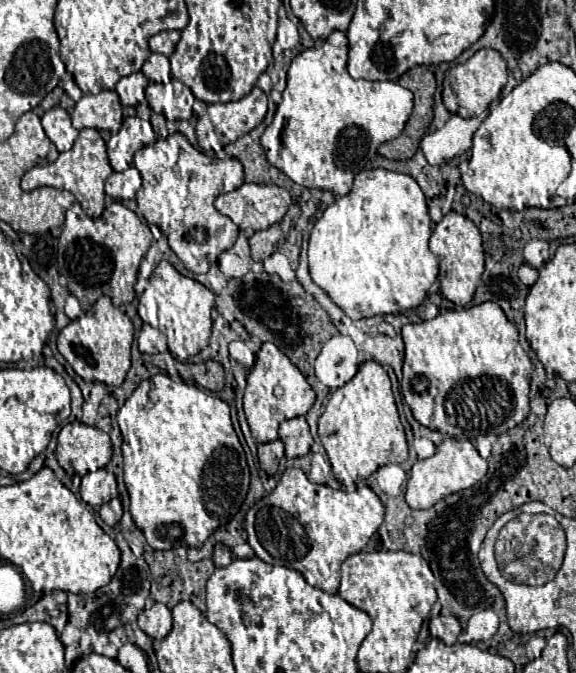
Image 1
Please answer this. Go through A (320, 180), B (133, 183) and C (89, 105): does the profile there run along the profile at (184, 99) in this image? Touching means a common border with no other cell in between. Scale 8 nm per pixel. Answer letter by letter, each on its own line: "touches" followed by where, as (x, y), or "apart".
A: apart
B: apart
C: apart

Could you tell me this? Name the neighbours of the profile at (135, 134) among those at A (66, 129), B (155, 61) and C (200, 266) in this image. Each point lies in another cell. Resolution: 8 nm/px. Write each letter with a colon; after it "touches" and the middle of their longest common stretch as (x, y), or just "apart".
A: apart
B: apart
C: touches (141, 148)

